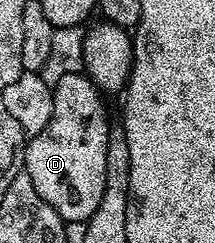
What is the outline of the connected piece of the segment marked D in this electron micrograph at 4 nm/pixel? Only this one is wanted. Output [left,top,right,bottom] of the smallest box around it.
[24,72,112,222]

